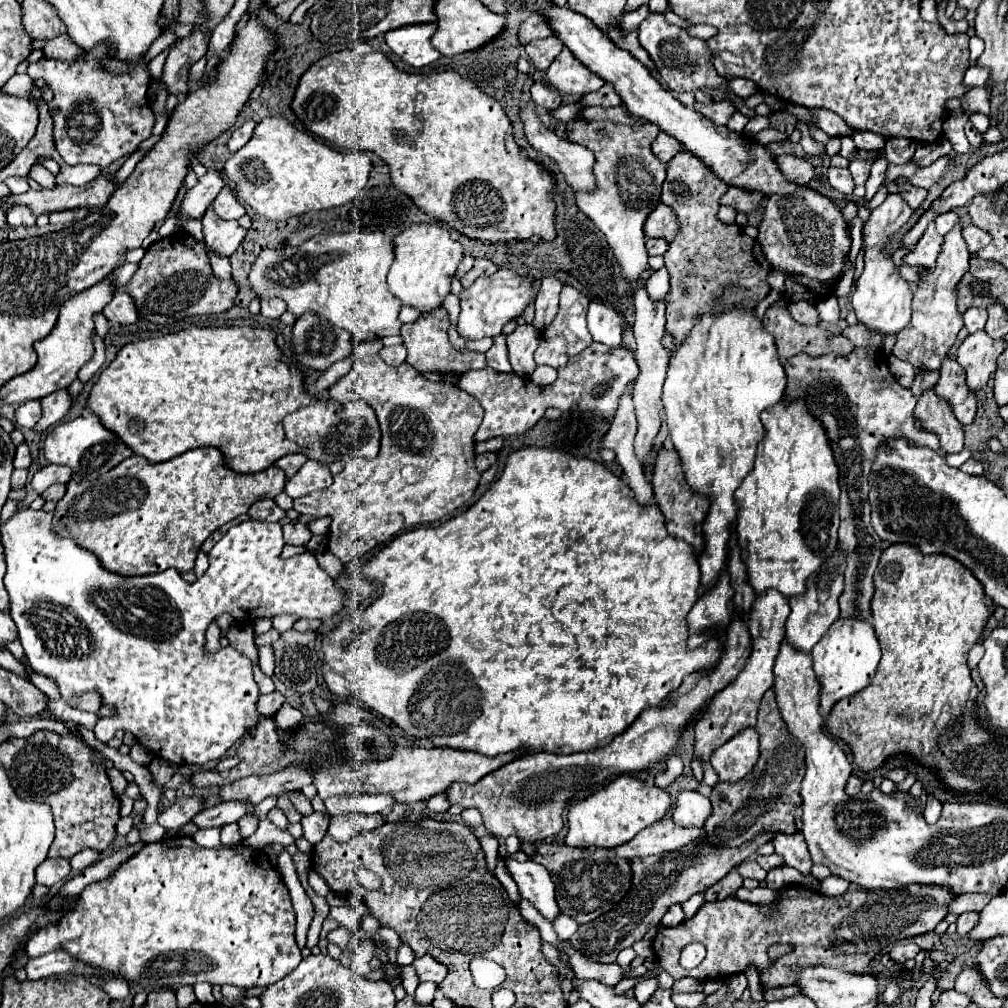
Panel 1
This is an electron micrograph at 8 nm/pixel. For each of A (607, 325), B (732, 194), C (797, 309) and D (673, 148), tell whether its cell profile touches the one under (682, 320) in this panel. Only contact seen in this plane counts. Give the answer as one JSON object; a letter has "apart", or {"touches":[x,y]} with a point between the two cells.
{"A":"apart","B":{"touches":[723,194]},"C":"apart","D":{"touches":[675,155]}}

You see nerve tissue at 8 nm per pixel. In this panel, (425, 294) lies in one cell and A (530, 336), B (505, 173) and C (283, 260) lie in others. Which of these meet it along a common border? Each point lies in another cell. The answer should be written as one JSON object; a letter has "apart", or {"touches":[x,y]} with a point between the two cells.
{"A":"apart","B":{"touches":[443,224]},"C":{"touches":[387,274]}}

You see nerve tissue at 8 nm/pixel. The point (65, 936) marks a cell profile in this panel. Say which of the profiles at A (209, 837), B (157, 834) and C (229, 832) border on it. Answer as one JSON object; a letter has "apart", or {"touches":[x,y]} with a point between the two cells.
{"A":{"touches":[202,845]},"B":{"touches":[154,841]},"C":{"touches":[230,845]}}

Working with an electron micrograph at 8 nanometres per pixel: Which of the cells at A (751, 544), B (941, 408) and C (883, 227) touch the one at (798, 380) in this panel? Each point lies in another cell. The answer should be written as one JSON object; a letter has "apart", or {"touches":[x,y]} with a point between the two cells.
{"A":{"touches":[830,450]},"B":{"touches":[937,437]},"C":{"touches":[871,328]}}

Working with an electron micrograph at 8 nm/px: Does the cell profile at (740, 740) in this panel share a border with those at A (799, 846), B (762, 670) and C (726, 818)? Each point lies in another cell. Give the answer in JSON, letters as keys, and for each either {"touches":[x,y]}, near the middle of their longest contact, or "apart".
{"A":"apart","B":{"touches":[722,745]},"C":{"touches":[755,762]}}

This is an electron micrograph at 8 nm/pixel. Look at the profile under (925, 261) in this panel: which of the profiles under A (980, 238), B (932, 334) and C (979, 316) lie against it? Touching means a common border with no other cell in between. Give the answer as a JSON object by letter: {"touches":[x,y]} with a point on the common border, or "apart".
{"A":"apart","B":{"touches":[937,256]},"C":"apart"}

